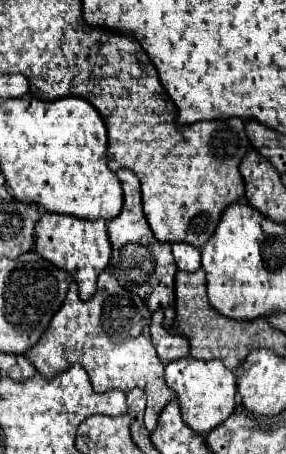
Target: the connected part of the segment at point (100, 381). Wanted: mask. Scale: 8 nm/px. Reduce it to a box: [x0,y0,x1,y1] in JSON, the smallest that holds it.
[25,272,175,432]

